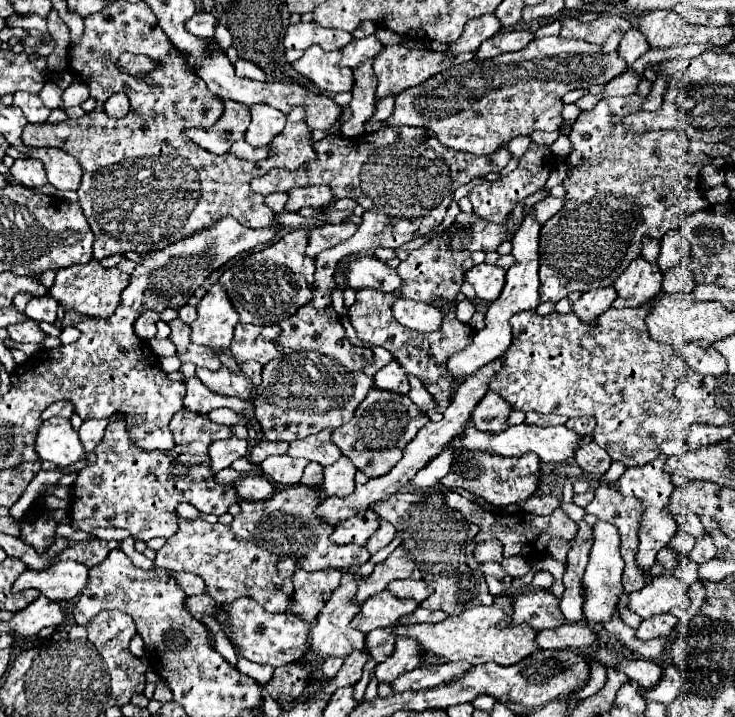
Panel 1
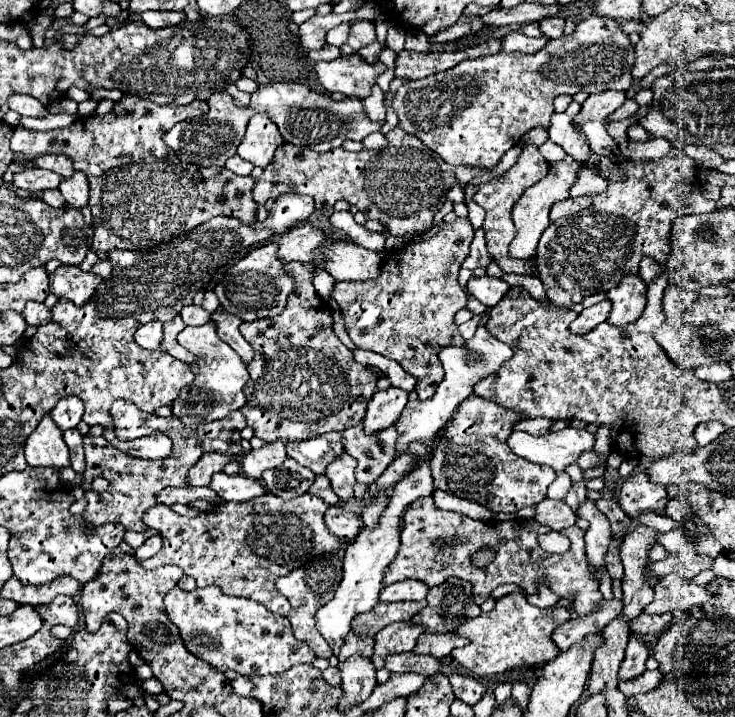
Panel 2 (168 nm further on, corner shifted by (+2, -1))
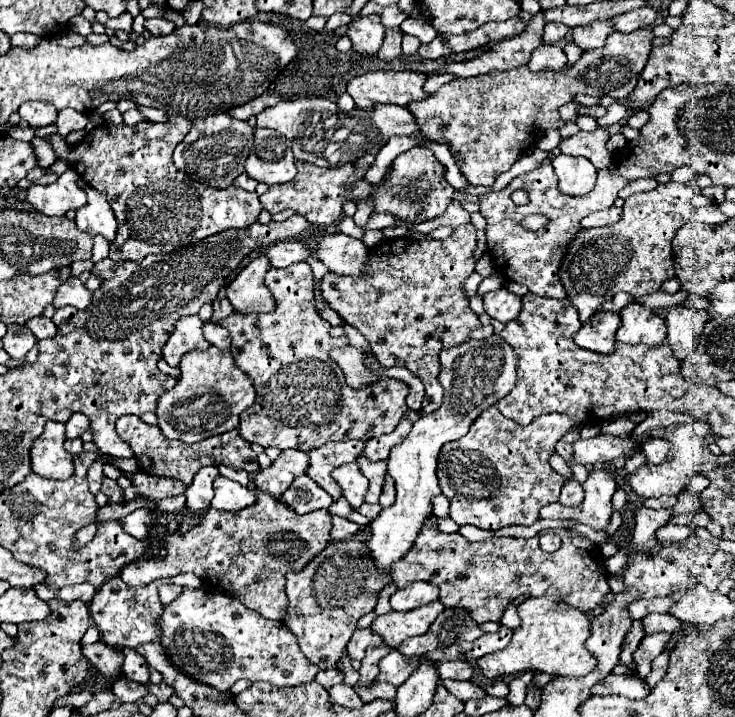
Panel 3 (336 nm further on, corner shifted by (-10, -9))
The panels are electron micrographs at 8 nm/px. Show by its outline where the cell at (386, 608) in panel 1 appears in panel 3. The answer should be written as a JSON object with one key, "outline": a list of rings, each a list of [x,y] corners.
{"outline":[[[432,601],[428,605],[422,605],[418,609],[412,609],[408,613],[386,613],[378,615],[370,629],[378,633],[386,645],[398,647],[404,639],[424,635],[428,627],[434,623],[434,619],[444,611],[444,605],[440,601]]]}

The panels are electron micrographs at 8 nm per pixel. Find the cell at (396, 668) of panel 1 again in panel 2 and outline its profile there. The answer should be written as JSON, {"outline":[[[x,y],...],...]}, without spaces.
{"outline":[[[444,633],[444,635],[420,635],[418,645],[414,647],[416,653],[430,653],[436,655],[438,659],[450,655],[452,649],[464,647],[468,643],[466,637],[456,635],[456,633]]]}

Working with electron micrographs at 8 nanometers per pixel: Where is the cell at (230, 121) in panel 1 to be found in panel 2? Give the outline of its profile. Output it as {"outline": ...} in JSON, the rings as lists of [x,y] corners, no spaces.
{"outline":[[[216,93],[208,99],[208,113],[184,123],[174,125],[168,133],[164,133],[164,143],[176,153],[176,157],[184,163],[192,163],[198,167],[224,167],[226,159],[236,155],[240,139],[244,137],[246,125],[254,115],[254,109],[238,109],[228,93]]]}

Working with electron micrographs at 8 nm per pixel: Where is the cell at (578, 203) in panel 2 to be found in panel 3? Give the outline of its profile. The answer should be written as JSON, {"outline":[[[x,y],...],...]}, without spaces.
{"outline":[[[612,206],[595,213],[592,213],[580,222],[584,228],[602,227],[618,222],[622,218],[622,208]]]}

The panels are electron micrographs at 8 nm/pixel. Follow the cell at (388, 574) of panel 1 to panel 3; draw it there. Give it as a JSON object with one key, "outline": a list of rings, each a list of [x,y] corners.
{"outline":[[[430,515],[408,555],[394,565],[392,577],[400,589],[420,579],[434,583],[440,589],[442,605],[464,607],[478,623],[500,621],[504,607],[522,593],[534,597],[558,595],[566,605],[586,613],[598,607],[610,593],[604,557],[592,541],[572,531],[562,531],[560,537],[562,545],[556,553],[544,553],[538,545],[538,535],[532,539],[490,537],[472,543],[460,533],[442,533],[438,529],[438,517]]]}

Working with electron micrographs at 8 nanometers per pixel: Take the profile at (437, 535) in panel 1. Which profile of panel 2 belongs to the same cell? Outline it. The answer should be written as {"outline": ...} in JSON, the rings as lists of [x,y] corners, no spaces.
{"outline":[[[450,579],[444,585],[432,587],[426,601],[428,605],[412,619],[414,625],[424,627],[424,633],[452,633],[482,613],[480,607],[472,603],[472,585],[468,581]]]}

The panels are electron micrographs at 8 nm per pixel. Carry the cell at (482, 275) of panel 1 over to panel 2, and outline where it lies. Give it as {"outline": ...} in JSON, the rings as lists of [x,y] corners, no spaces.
{"outline":[[[484,275],[484,277],[472,277],[468,281],[468,293],[490,309],[498,305],[498,301],[504,297],[506,291],[508,291],[508,283],[502,279],[492,279]]]}

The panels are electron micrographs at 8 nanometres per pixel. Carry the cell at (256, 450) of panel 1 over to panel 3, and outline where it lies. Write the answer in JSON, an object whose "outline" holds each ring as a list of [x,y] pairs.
{"outline":[[[288,449],[282,451],[280,457],[268,469],[260,469],[254,475],[254,483],[260,491],[266,491],[272,497],[280,499],[282,493],[290,487],[292,479],[304,473],[306,469],[308,469],[308,455],[304,451]]]}

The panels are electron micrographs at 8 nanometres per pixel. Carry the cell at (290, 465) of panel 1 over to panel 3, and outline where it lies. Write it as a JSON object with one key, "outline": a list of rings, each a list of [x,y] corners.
{"outline":[[[298,475],[292,481],[292,487],[284,491],[282,501],[290,505],[296,513],[304,515],[316,509],[328,509],[334,499],[320,485],[316,485],[308,475]]]}

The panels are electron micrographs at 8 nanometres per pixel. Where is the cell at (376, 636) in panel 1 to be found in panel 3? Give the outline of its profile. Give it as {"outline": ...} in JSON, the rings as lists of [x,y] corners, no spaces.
{"outline":[[[448,661],[448,663],[436,663],[436,671],[438,671],[438,677],[440,681],[444,679],[470,679],[474,669],[470,663],[466,661]]]}

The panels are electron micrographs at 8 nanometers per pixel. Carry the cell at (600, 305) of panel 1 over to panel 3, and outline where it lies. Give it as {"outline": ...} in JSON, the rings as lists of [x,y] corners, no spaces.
{"outline":[[[602,311],[592,315],[588,323],[574,335],[574,343],[578,347],[596,351],[596,353],[612,353],[614,351],[614,333],[620,327],[620,315],[614,311]]]}

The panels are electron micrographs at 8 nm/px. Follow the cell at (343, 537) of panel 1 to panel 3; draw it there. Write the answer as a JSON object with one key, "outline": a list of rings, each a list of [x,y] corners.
{"outline":[[[332,517],[332,525],[334,527],[330,531],[330,537],[334,541],[342,541],[342,539],[352,537],[352,535],[356,535],[360,531],[360,525],[356,525],[356,523],[348,521],[348,519],[340,519],[340,517]]]}

